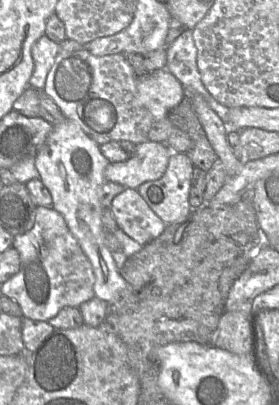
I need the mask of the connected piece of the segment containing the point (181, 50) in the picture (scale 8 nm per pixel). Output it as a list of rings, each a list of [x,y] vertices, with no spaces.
[[[185,30],[166,50],[167,63],[165,69],[182,84],[185,89],[185,96],[189,93],[201,95],[227,125],[229,108],[217,102],[202,83],[197,67],[197,49],[193,39],[193,30]]]

